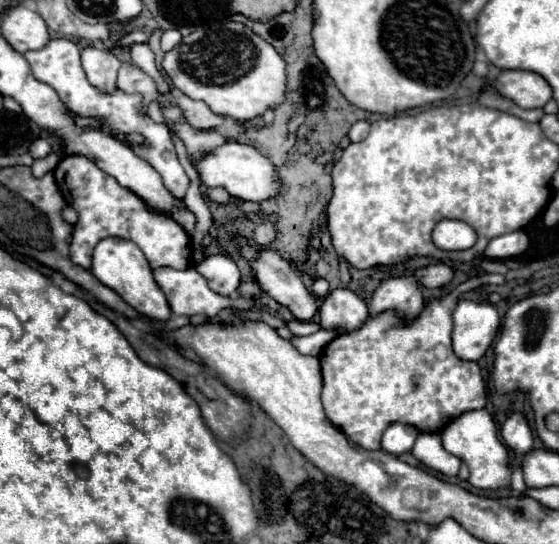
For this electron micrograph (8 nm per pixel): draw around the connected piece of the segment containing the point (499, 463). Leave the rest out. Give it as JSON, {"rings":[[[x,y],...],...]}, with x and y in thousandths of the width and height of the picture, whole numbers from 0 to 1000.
{"rings":[[[868,752],[853,756],[832,756],[821,767],[814,767],[796,789],[792,789],[792,822],[807,836],[828,844],[839,858],[839,888],[857,899],[889,899],[907,895],[914,862],[907,851],[907,822],[889,800],[889,785],[882,778],[882,767]]]}

